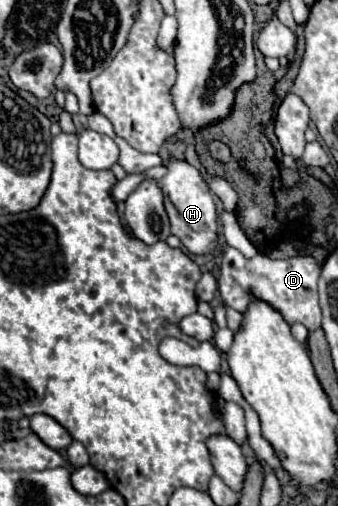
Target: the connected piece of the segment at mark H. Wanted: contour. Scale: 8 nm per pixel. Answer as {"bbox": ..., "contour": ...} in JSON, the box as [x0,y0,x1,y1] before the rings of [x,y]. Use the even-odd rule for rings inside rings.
{"bbox":[158,159,218,255],"contour":[[[170,159],[166,163],[166,169],[168,173],[158,181],[158,185],[164,193],[164,207],[170,217],[172,235],[176,235],[182,245],[194,255],[212,253],[218,241],[218,211],[212,191],[208,189],[202,173],[184,159]]]}

